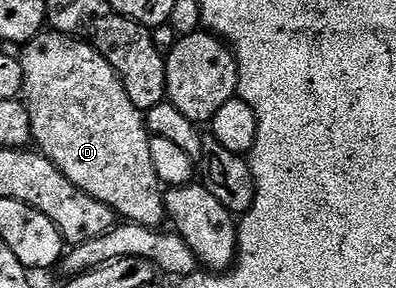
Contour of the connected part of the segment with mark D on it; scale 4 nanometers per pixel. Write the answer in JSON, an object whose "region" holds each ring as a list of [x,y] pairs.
{"region":[[[43,33],[36,36],[31,43],[25,44],[21,48],[20,58],[24,69],[24,85],[22,86],[21,98],[25,102],[26,112],[30,114],[30,132],[33,142],[35,144],[38,142],[36,144],[37,150],[46,158],[51,159],[60,169],[60,173],[64,173],[64,177],[68,177],[68,181],[72,181],[72,185],[76,185],[76,189],[84,189],[84,193],[88,193],[88,197],[96,197],[96,201],[104,201],[104,205],[108,205],[108,209],[112,209],[115,216],[121,217],[128,223],[139,223],[145,227],[161,228],[167,222],[168,216],[164,185],[156,177],[156,165],[152,165],[152,149],[150,148],[152,136],[146,129],[143,112],[139,111],[136,105],[132,105],[132,97],[128,97],[128,93],[122,84],[122,78],[115,73],[108,60],[86,40],[57,33]]]}

